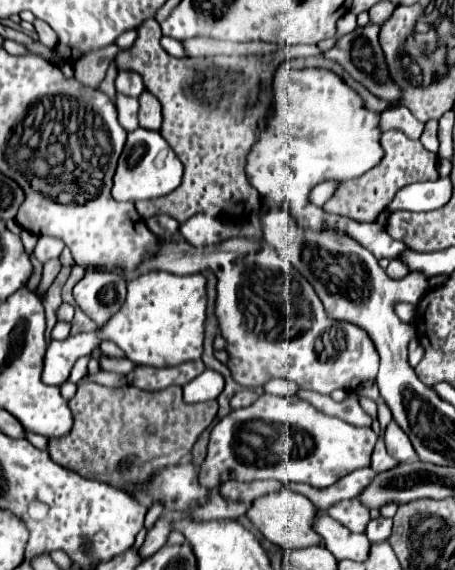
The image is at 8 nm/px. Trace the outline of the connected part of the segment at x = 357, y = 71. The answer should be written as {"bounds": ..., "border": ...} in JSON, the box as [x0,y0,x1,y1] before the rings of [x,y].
{"bounds":[323,23,401,103],"border":[[[369,23],[369,25],[365,25],[365,27],[355,27],[351,33],[339,37],[337,43],[335,43],[331,49],[327,49],[323,55],[325,55],[327,59],[333,59],[333,61],[341,63],[341,65],[345,67],[345,71],[347,71],[353,79],[357,79],[359,83],[363,83],[373,95],[383,97],[383,99],[395,103],[395,101],[401,97],[401,91],[399,91],[399,87],[397,87],[397,85],[391,81],[391,77],[389,77],[387,63],[385,63],[385,57],[383,57],[383,53],[381,53],[377,35],[379,35],[379,25]]]}

